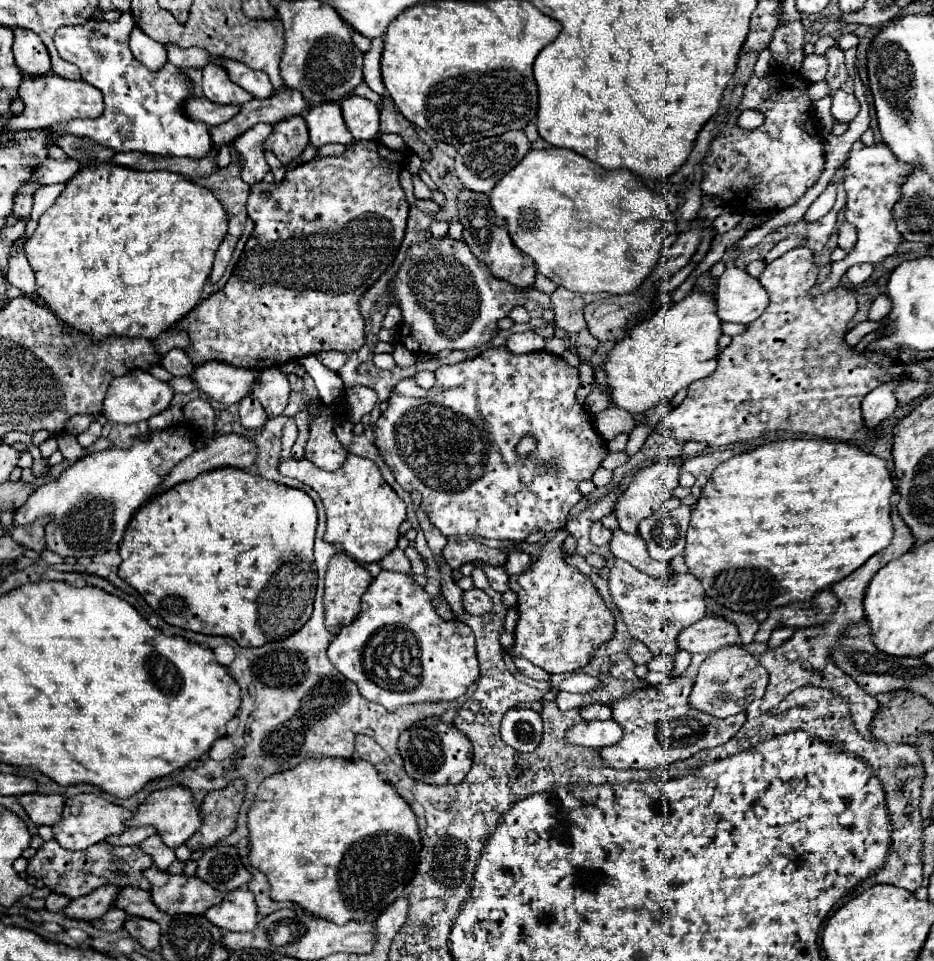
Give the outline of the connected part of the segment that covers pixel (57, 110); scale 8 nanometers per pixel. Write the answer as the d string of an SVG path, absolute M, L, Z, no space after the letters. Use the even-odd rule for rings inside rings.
M48 72L44 76L22 76L22 84L18 88L18 96L26 104L26 110L10 120L12 128L28 128L28 130L38 130L46 128L50 124L66 122L72 118L96 118L102 114L104 104L98 88L92 88L84 80L68 80L62 76L56 76L54 72Z

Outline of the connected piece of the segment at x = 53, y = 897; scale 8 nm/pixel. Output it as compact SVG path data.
M52 892L52 894L46 898L46 908L52 910L52 912L60 912L60 910L64 910L64 906L66 906L68 902L70 902L68 896L62 896L62 894Z

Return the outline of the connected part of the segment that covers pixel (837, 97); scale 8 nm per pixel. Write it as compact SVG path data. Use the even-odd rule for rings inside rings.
M844 90L832 92L832 116L838 122L852 122L860 110L858 100L854 94L848 94Z

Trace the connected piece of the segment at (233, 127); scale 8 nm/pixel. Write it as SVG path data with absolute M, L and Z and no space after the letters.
M282 88L280 92L276 92L276 96L272 96L268 100L250 100L248 104L242 106L242 110L230 122L224 122L220 126L210 128L212 142L218 148L222 144L232 142L236 136L250 130L258 122L276 124L284 118L304 114L304 110L308 106L310 104L302 96L302 92L292 90L292 88Z

